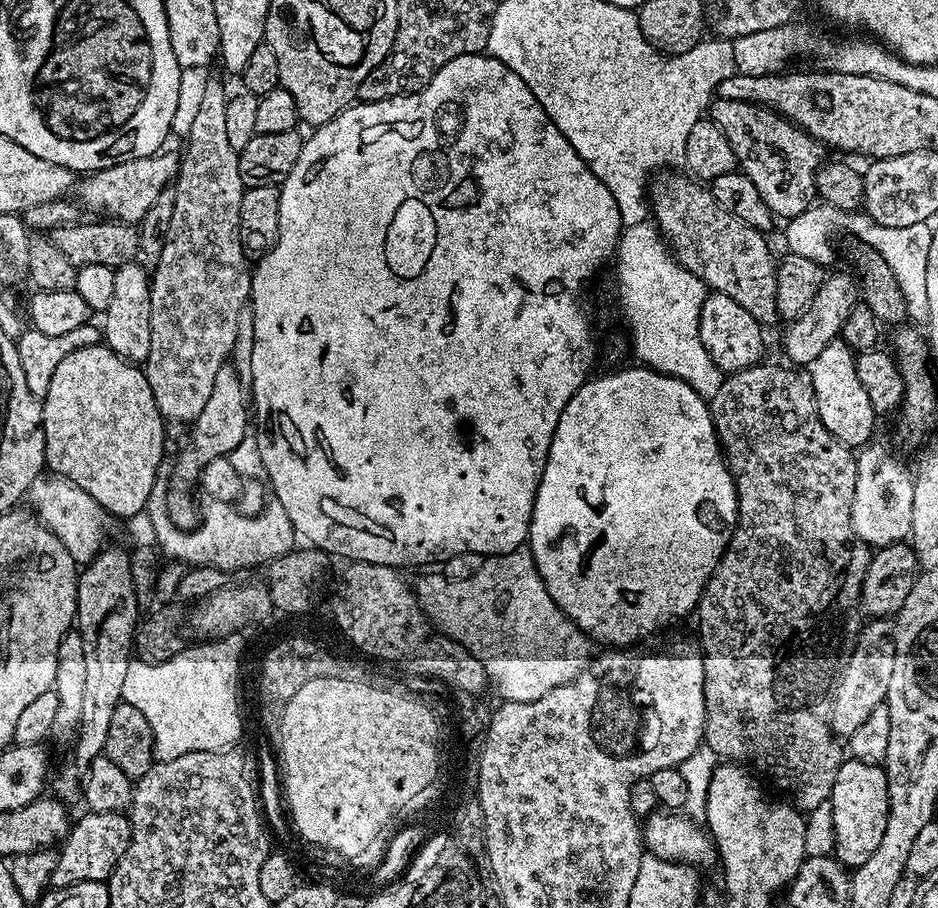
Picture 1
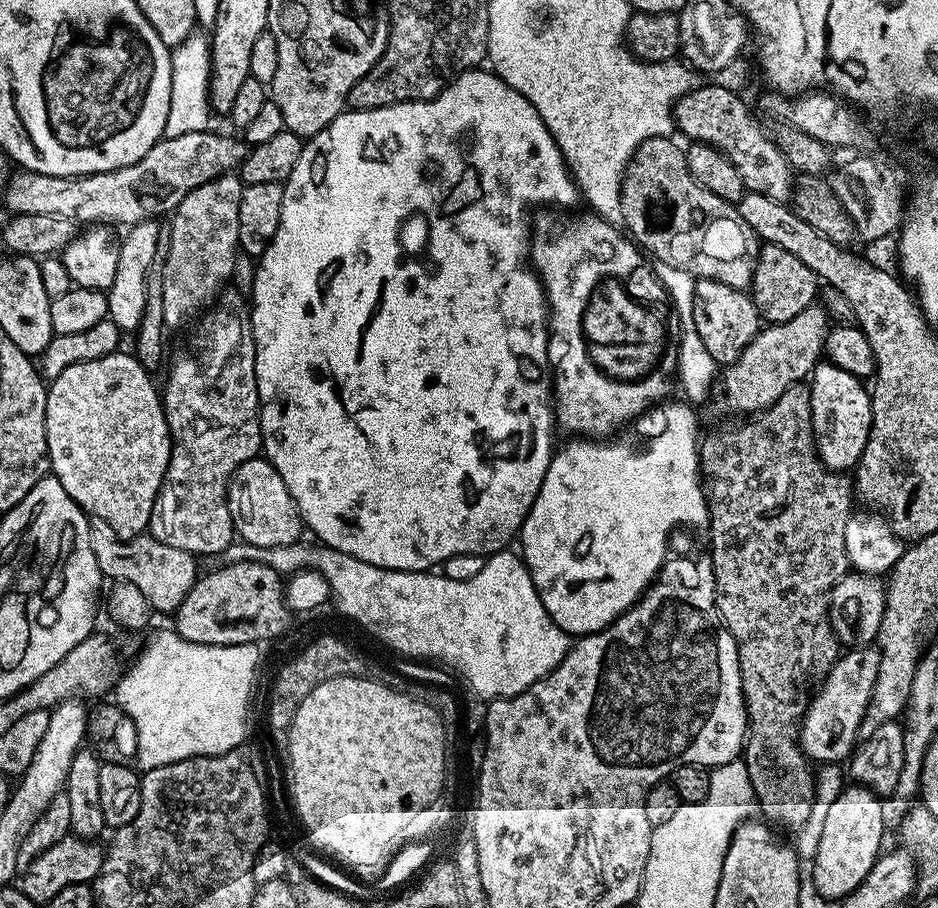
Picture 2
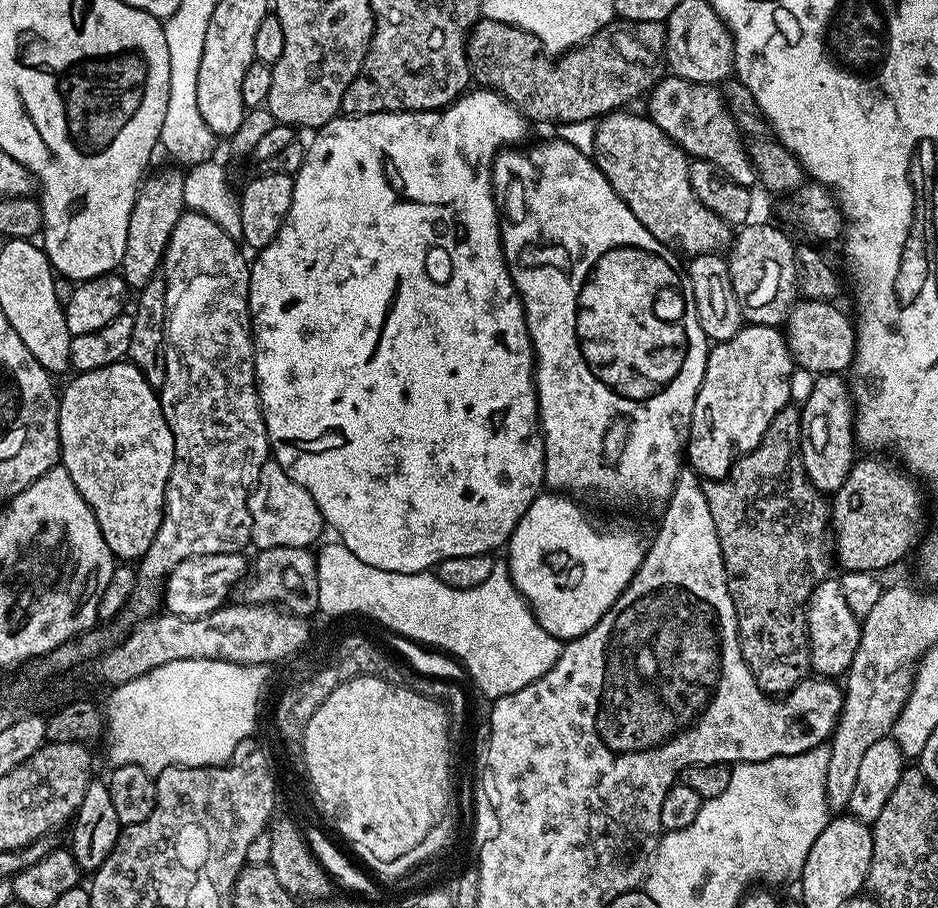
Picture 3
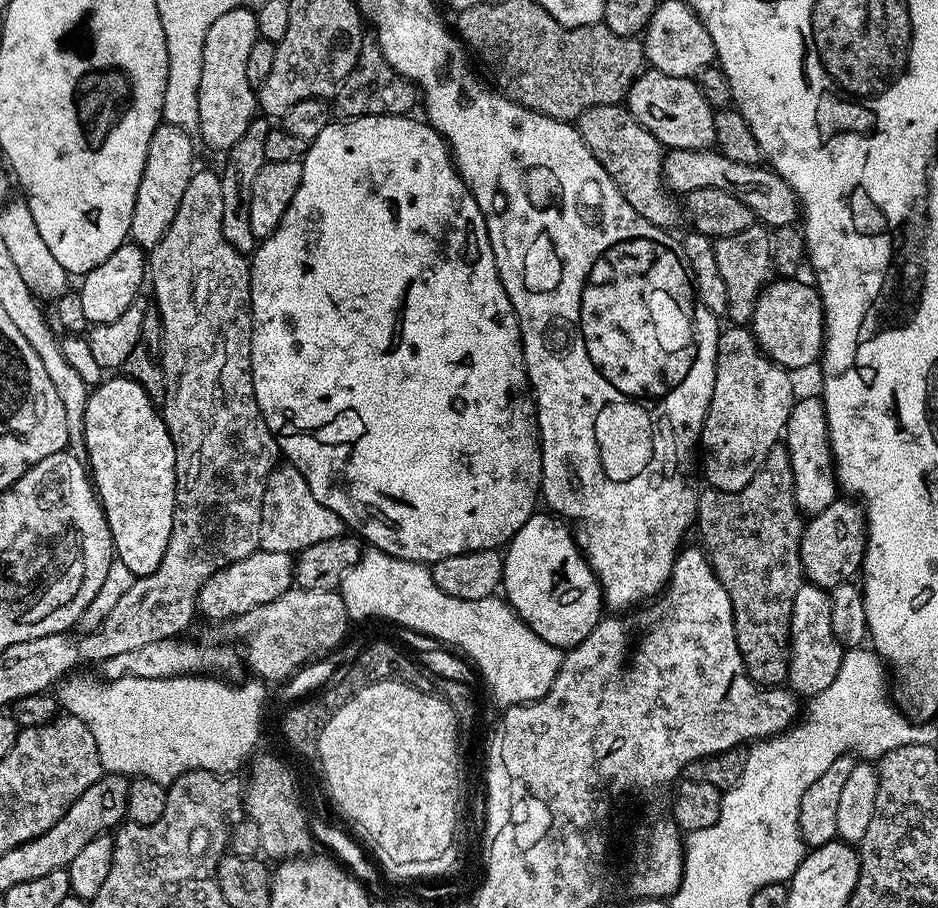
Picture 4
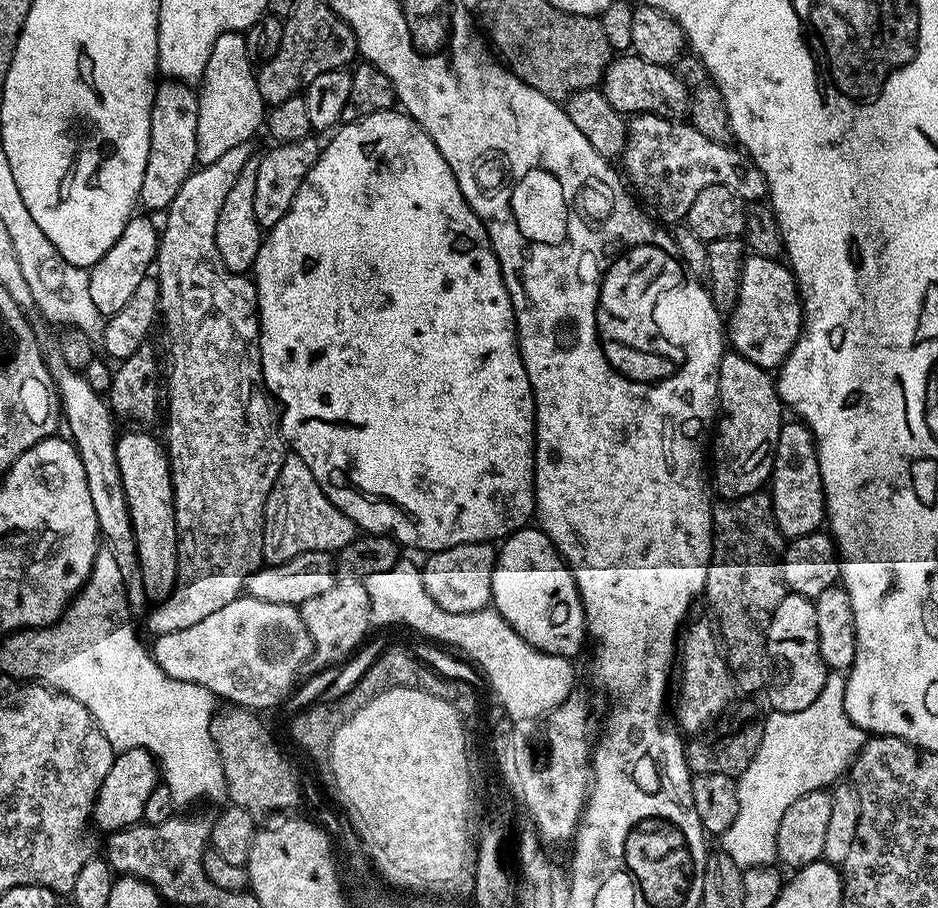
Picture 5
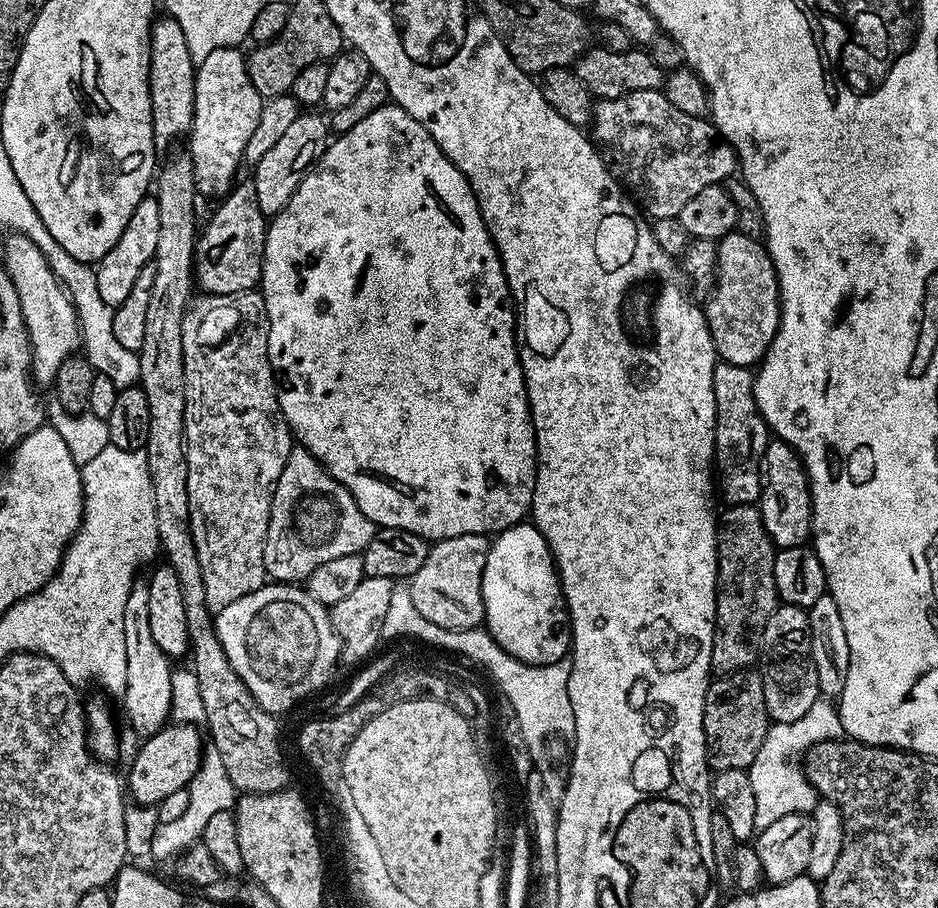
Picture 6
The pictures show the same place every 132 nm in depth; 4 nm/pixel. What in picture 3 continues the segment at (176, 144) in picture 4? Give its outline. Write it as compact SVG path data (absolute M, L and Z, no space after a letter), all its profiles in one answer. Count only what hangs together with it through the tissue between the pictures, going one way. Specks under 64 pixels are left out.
M172 168L166 169L165 172L156 172L153 176L151 173L141 183L136 193L136 201L130 210L130 226L126 234L126 254L119 267L129 289L144 288L153 274L161 271L170 234L178 218L186 210L183 202L184 175L183 171L175 172Z

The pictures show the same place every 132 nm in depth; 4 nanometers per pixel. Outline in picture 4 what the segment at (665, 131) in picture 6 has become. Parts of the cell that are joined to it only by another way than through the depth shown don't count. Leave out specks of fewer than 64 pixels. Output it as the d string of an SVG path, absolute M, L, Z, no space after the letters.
M678 150L664 153L664 183L673 194L694 190L726 190L750 206L753 217L769 229L796 224L801 219L800 199L777 172L760 164L743 164L726 158L719 150Z

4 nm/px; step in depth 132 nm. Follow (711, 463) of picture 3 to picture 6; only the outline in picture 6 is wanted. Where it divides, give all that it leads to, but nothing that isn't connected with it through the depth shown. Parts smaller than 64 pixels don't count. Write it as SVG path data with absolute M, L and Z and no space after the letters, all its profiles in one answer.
M723 362L717 363L714 370L714 406L716 407L716 454L714 472L718 477L718 492L724 495L724 504L756 504L760 499L762 487L762 465L764 451L770 439L770 429L760 416L754 398L754 372L752 368L743 368Z

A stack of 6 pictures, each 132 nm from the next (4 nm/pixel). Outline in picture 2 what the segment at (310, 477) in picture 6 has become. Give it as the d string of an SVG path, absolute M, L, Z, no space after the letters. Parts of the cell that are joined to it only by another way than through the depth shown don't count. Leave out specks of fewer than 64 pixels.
M266 458L247 460L234 470L228 482L228 509L235 535L254 546L295 544L301 539L300 531L303 533L306 528L290 490L286 490L286 482Z

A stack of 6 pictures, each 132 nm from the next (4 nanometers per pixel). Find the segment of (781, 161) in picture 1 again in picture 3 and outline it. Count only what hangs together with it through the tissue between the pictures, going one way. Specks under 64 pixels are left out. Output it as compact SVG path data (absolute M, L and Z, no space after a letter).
M668 74L651 88L647 93L647 100L648 119L653 120L689 157L718 166L722 174L734 178L738 186L746 186L750 190L757 187L756 168L748 157L742 129L730 114L724 95L717 85L690 82L680 76Z

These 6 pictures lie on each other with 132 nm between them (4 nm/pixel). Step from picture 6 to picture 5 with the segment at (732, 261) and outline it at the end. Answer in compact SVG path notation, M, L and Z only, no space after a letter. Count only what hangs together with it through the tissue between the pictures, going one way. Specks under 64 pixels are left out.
M755 254L745 255L742 278L738 286L738 300L734 310L726 316L726 340L731 351L742 354L742 358L754 362L754 366L759 368L779 369L798 342L803 326L804 305L800 302L800 288L796 285L796 276L792 269L780 260L762 258Z

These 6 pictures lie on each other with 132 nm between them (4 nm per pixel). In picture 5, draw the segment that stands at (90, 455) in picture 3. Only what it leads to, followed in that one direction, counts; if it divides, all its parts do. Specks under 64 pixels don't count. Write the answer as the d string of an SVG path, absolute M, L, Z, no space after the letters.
M138 430L142 432L128 432L119 437L116 442L116 458L118 460L118 470L120 471L120 477L122 478L122 486L124 487L124 493L126 494L126 502L128 503L128 509L130 510L130 522L132 523L132 529L134 530L134 542L138 546L138 566L142 570L142 586L146 590L149 601L159 602L168 597L174 590L176 585L176 575L178 574L178 538L180 535L176 532L176 507L174 506L174 497L172 497L172 465L168 459L168 454L163 443L160 444L154 437L148 433L148 430Z

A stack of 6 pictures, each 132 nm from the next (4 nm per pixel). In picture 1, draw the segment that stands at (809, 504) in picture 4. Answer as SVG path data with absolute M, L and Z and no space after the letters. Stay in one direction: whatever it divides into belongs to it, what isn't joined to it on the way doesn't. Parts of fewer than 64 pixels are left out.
M839 338L832 340L830 346L824 347L822 354L812 360L810 371L814 378L814 394L822 426L826 426L838 442L847 444L853 450L869 443L873 439L872 431L876 428L878 417L870 406L870 398L866 398L866 389L862 382L858 382L856 353L848 343Z

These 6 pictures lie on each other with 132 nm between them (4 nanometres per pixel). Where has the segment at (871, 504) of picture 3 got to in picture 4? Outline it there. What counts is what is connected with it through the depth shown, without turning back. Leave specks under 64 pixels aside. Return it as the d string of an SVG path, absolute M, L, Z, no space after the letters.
M837 498L822 514L811 517L804 525L800 557L807 583L825 590L849 583L855 577L852 575L861 571L867 545L868 521L864 519L863 507L855 499Z

